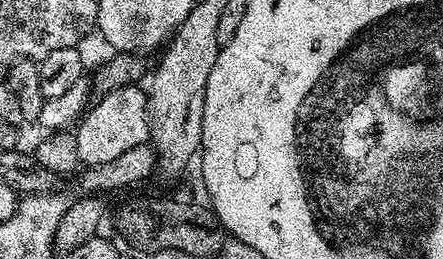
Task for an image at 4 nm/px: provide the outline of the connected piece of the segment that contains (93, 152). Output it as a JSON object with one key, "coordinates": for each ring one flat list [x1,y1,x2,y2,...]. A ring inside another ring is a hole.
{"coordinates":[[140,85,123,87,114,89,114,93,99,96,85,110,74,132,78,143,78,157,88,169,106,165,106,161,122,157,122,153,134,149,134,145,149,142,148,97,145,88]]}

